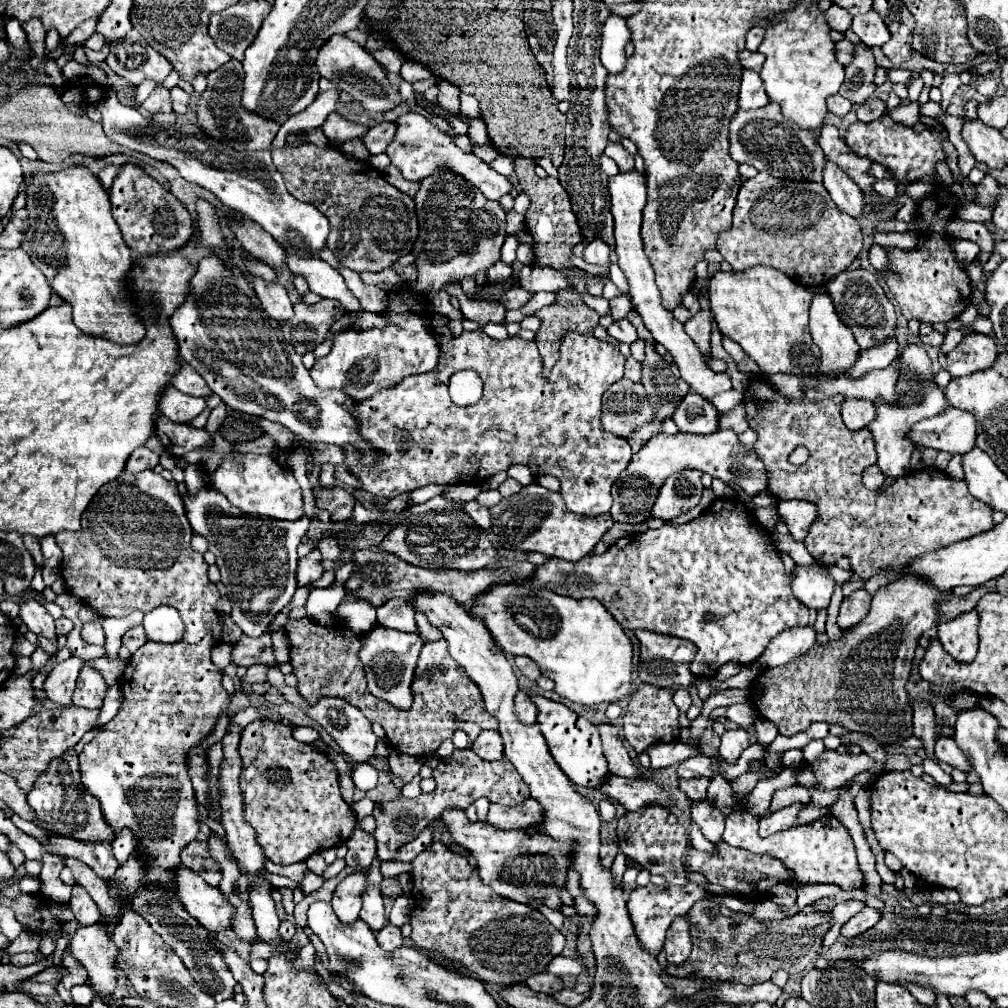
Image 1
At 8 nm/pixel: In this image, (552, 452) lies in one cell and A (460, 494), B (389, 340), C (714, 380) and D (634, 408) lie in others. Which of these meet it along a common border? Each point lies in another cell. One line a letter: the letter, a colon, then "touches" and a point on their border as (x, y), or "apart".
A: touches (466, 482)
B: touches (404, 378)
C: apart
D: touches (600, 412)

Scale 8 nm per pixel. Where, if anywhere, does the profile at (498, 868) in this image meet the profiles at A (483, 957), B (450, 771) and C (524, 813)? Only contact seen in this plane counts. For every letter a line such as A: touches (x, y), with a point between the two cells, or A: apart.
A: touches (500, 894)
B: touches (452, 807)
C: touches (503, 829)

